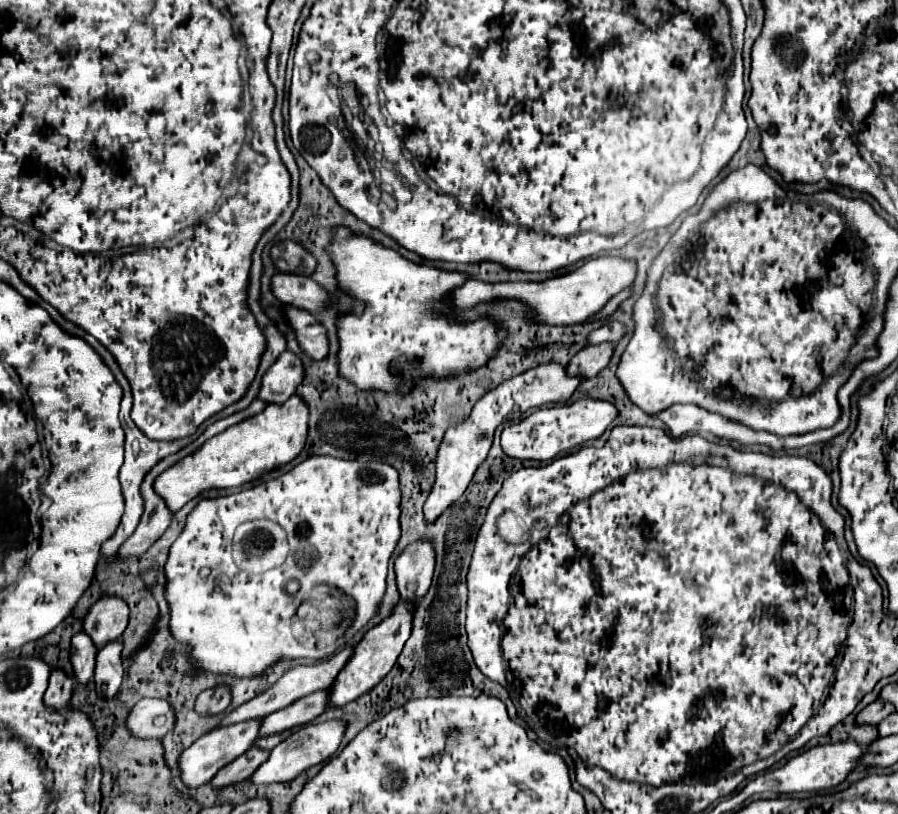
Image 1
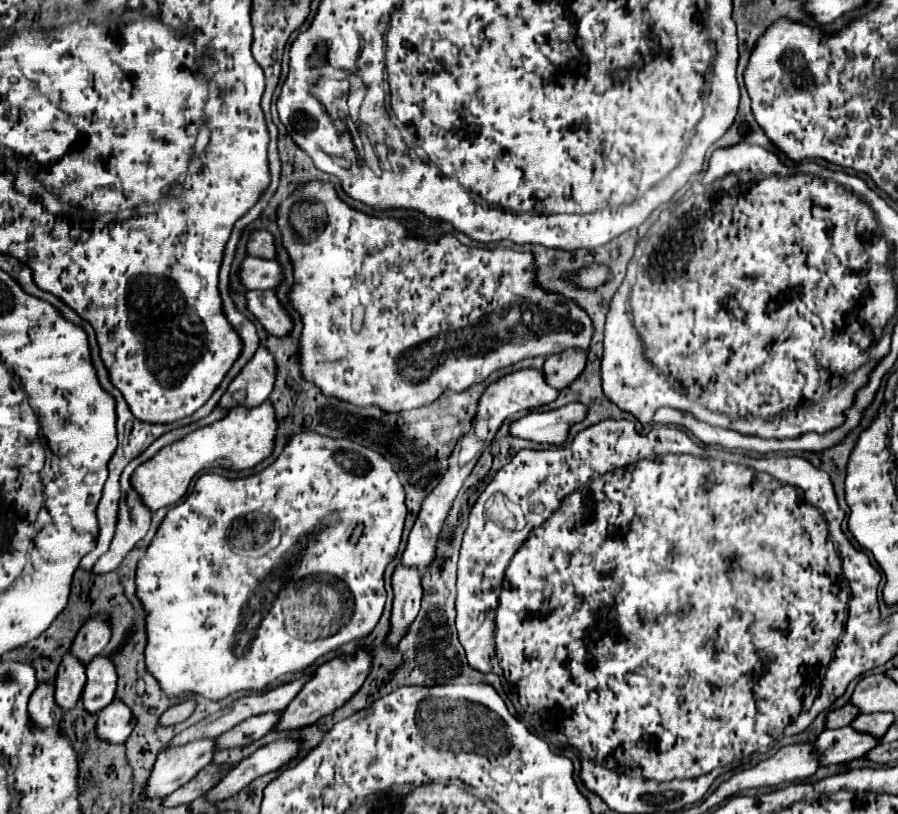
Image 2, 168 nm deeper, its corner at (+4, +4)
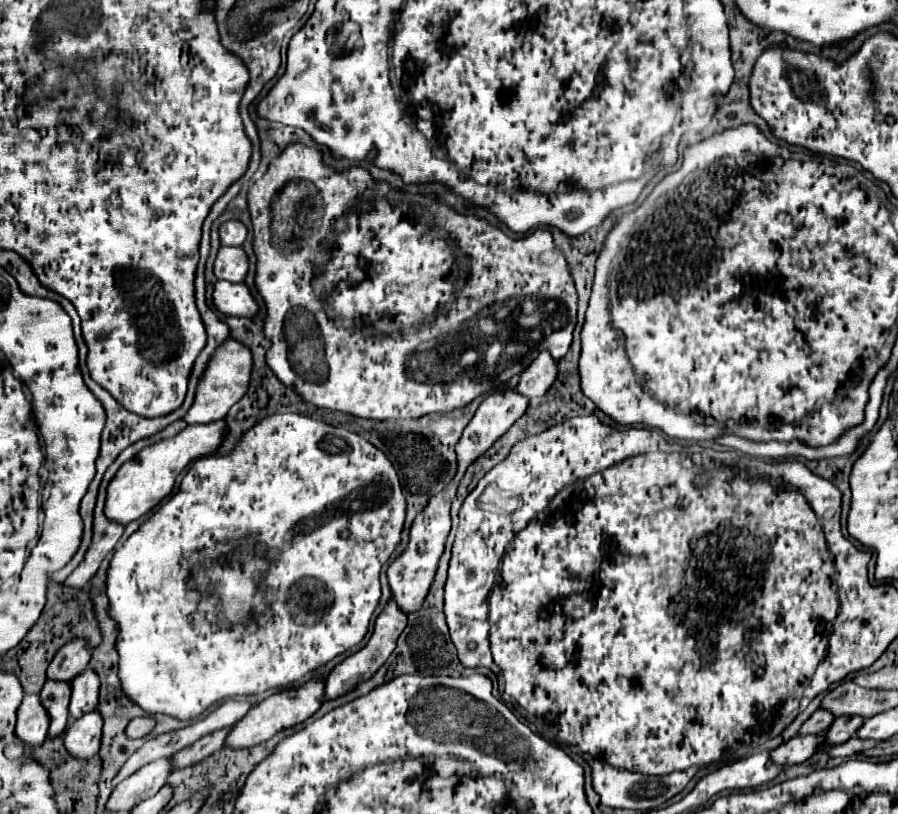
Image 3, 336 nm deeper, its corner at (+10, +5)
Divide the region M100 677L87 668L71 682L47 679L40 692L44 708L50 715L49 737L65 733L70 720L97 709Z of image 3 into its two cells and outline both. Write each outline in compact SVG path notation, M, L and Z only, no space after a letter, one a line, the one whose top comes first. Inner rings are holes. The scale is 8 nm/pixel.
M87 668L71 681L72 693L69 705L70 720L78 719L97 709L100 695L100 677Z
M47 679L40 692L44 708L50 715L49 737L65 733L70 722L69 705L72 685L65 680Z

